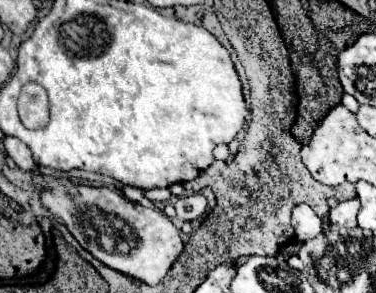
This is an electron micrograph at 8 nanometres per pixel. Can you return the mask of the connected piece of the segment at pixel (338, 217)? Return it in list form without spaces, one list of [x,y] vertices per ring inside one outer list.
[[[349,199],[349,201],[341,201],[337,203],[333,209],[329,209],[329,221],[333,225],[343,225],[343,227],[355,227],[357,221],[357,211],[359,211],[359,201],[357,199]]]

